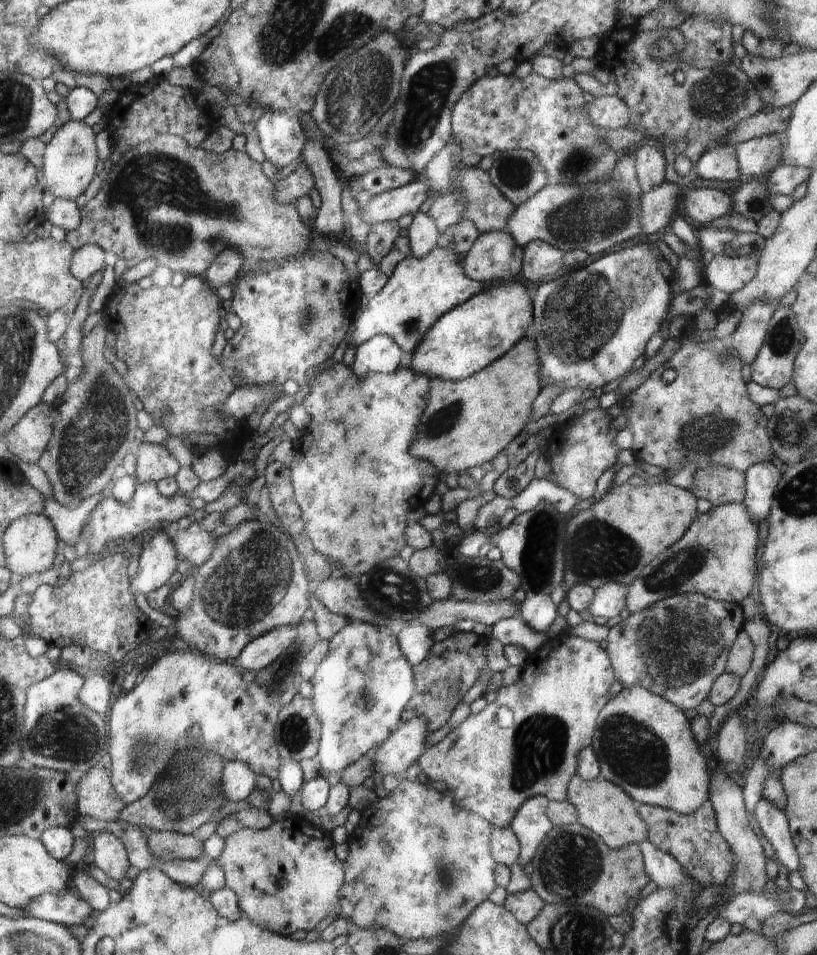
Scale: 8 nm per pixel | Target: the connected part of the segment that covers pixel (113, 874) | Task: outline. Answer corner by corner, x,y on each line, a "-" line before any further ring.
98,833
90,837
90,851
94,852
94,865
103,870
109,878
124,880
128,870
126,845
113,834

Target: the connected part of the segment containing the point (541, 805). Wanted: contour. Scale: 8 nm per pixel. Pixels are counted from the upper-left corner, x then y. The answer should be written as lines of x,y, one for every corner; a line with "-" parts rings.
533,796
519,808
518,814
512,819
512,830
522,845
518,862
523,867
534,859
536,851
554,826
547,816
549,802
547,796

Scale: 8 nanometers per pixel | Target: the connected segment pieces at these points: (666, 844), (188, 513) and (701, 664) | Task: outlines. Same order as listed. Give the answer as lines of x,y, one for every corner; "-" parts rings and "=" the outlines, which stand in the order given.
708,801
698,811
687,815
656,805
641,803
638,814
647,826
646,840
671,854
687,874
702,887
729,883
734,868
734,853
720,834
713,804
=
140,483
135,486
133,499
128,503
120,502
114,497
103,500
97,504
88,518
84,521
81,534
89,538
89,552
98,555
98,550
106,544
106,540
116,543
116,538
125,539
125,543
144,539
144,530
151,530
156,522
166,524
178,522
183,517
191,517
194,522
199,522
207,514
201,509
193,509
189,505
189,497
180,493
173,497
166,497
156,490
156,483
=
700,593
675,594
643,611
631,613
630,617
610,627
608,656
624,687
638,685
651,689
652,693
671,701
684,712
697,710
700,702
708,698
716,678
723,674
730,646
743,625
742,607
738,603
719,601

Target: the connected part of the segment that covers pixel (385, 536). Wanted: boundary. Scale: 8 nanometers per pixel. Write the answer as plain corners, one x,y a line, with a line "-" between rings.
338,359
311,380
310,392
302,400
311,421
295,440
295,454
289,464
295,501
301,508
304,531
314,548
334,562
340,562
346,568
345,577
354,581
383,560
398,557
406,544
406,514
426,502
427,492
434,492
438,482
438,478
434,480
436,468
428,460
410,454
420,416
428,404
428,384
427,376
411,372
407,365
396,372
359,377

